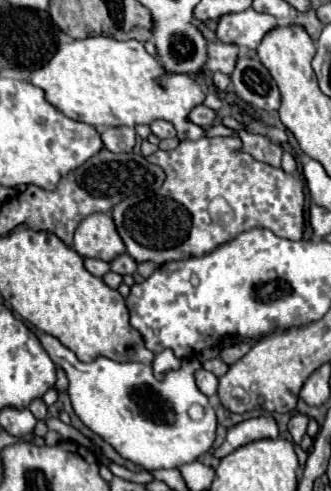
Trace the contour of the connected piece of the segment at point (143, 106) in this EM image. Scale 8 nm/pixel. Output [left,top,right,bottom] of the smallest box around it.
[29,36,203,140]

